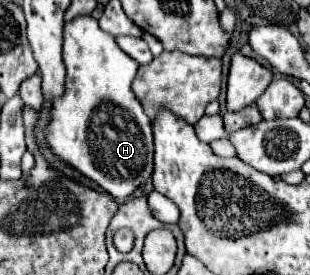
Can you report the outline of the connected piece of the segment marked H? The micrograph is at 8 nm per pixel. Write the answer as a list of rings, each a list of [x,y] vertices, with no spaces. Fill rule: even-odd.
[[[94,16],[66,22],[64,64],[66,94],[60,102],[52,104],[52,122],[46,134],[48,146],[58,158],[70,162],[86,178],[114,196],[114,200],[122,202],[152,174],[152,124],[130,88],[138,64],[122,52],[112,34],[100,30]],[[108,100],[112,124],[102,124],[96,114],[106,108]]]

